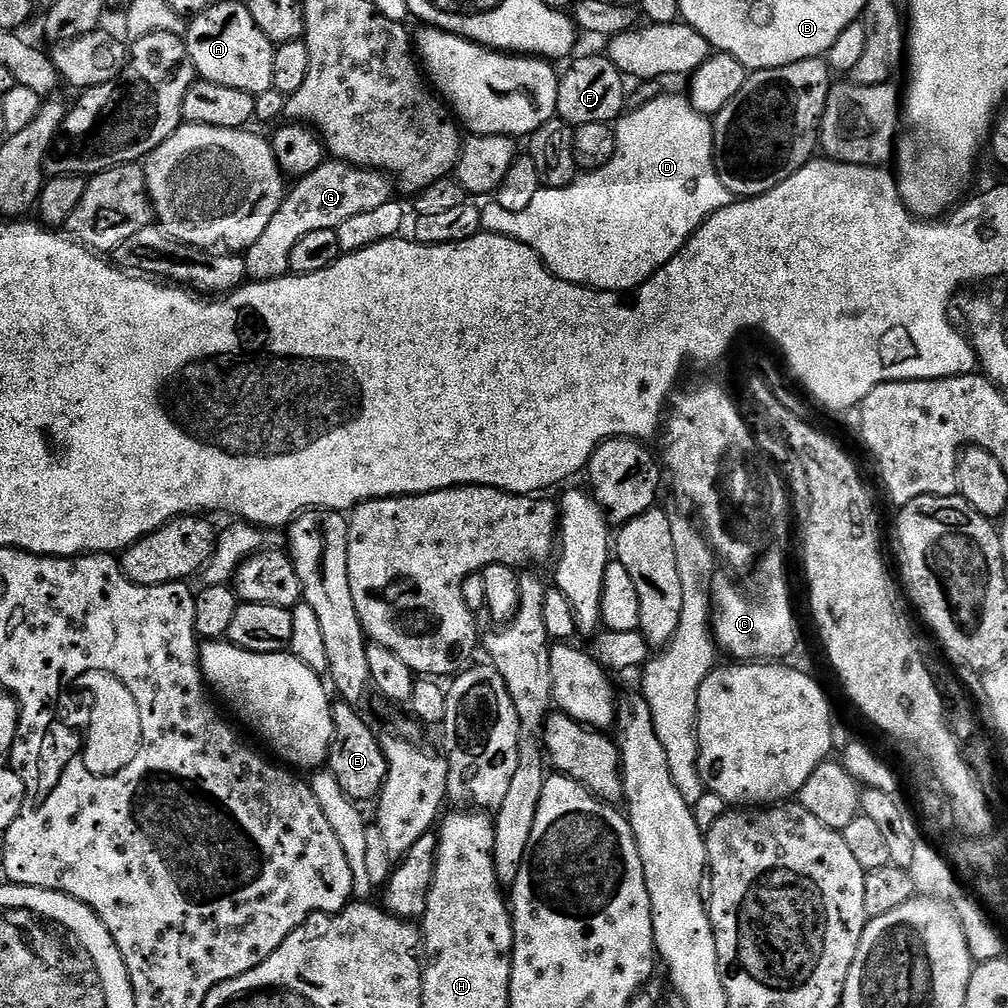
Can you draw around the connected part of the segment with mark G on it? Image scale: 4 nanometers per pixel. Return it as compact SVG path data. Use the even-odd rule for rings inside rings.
M331 158L325 159L324 164L314 170L314 174L301 176L293 184L296 185L293 188L291 185L278 214L270 218L262 238L258 238L254 246L246 249L244 261L248 275L253 281L276 280L285 275L294 245L301 238L306 238L310 230L335 229L357 214L367 214L377 206L386 206L386 202L394 196L393 181L383 171L356 168L353 164Z

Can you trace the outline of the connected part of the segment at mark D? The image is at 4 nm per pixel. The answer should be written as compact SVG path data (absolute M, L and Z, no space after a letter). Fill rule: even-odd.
M683 95L656 96L653 100L646 101L641 108L634 109L633 112L632 109L625 111L624 115L615 121L616 149L614 150L614 158L610 158L610 162L606 162L606 166L593 172L577 175L576 179L567 184L565 188L541 186L538 194L534 194L534 199L530 201L530 206L526 206L526 210L518 210L517 212L502 210L502 206L498 206L494 202L488 202L488 205L485 203L480 210L482 229L490 234L505 236L530 246L530 250L534 250L534 254L538 254L541 262L553 274L566 282L580 284L584 288L595 288L597 292L630 292L632 289L642 286L662 266L666 266L666 262L670 262L670 258L674 258L674 254L678 254L678 250L682 250L682 246L686 246L688 239L704 225L704 221L709 220L726 205L733 203L732 192L726 190L726 186L722 186L722 178L718 178L716 173L716 163L712 157L712 126L713 121L698 110L694 110L694 106Z

